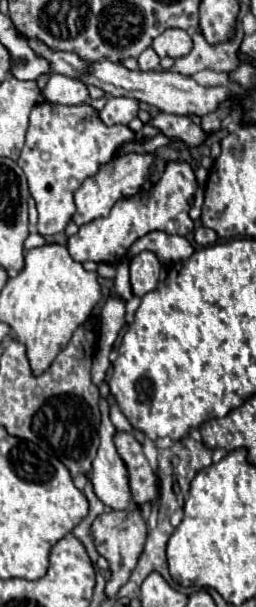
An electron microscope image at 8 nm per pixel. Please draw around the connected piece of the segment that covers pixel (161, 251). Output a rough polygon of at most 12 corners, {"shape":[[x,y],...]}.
{"shape":[[151,231],[137,239],[129,257],[153,251],[163,265],[193,255],[185,237]]}

